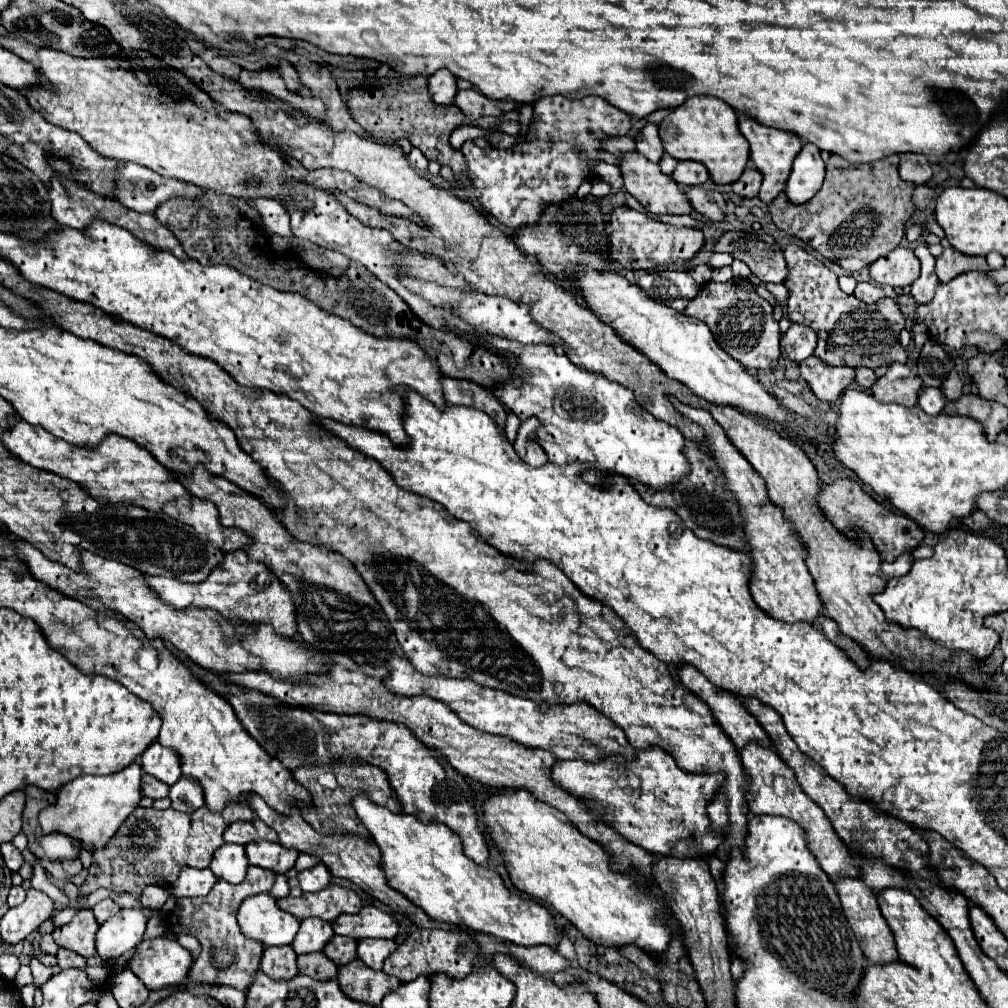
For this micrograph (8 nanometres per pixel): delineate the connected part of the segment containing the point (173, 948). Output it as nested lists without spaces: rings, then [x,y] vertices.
[[[155,938],[139,942],[127,968],[147,986],[147,990],[161,990],[185,984],[191,962],[191,952],[177,940]]]

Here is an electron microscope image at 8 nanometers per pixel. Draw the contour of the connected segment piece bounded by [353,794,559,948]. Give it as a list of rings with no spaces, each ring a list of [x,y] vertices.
[[[361,794],[353,800],[353,806],[381,850],[381,866],[385,868],[389,884],[419,906],[427,916],[439,922],[451,922],[455,926],[491,934],[517,946],[547,944],[557,948],[559,930],[553,914],[535,900],[523,900],[517,894],[513,896],[497,872],[469,860],[463,854],[459,836],[455,836],[447,826],[435,822],[423,824],[415,816],[393,814]]]

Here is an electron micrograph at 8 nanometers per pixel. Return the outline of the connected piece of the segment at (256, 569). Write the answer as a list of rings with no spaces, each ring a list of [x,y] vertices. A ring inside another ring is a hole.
[[[237,550],[225,554],[223,564],[209,574],[209,578],[201,584],[185,584],[175,578],[163,576],[145,576],[147,584],[163,596],[165,602],[171,602],[175,608],[211,608],[221,612],[225,618],[241,618],[245,622],[263,622],[271,624],[283,636],[297,634],[297,616],[295,604],[291,600],[289,590],[281,584],[281,580],[263,564],[247,558],[245,550]]]

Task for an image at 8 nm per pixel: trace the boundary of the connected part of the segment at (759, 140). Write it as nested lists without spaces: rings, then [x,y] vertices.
[[[739,114],[739,130],[741,130],[741,134],[747,138],[747,142],[751,146],[751,160],[753,160],[755,168],[763,174],[763,184],[761,184],[759,198],[761,198],[761,202],[769,204],[777,194],[783,192],[785,180],[787,180],[789,172],[791,172],[791,164],[793,164],[795,156],[799,154],[799,150],[803,148],[803,140],[799,136],[795,136],[793,132],[763,126],[763,124],[753,122],[749,116],[743,116],[743,114]]]

